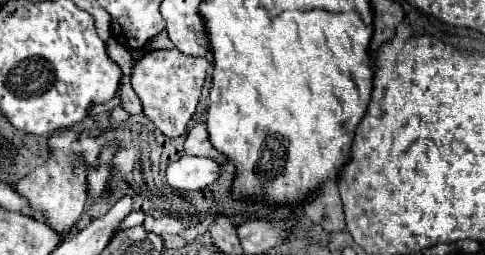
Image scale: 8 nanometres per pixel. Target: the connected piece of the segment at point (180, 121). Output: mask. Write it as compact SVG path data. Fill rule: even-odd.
M153 50L147 52L131 74L131 86L139 100L143 102L143 114L165 134L165 136L181 136L191 120L195 106L201 96L201 86L207 76L207 68L211 62L201 56L189 56L173 50Z

